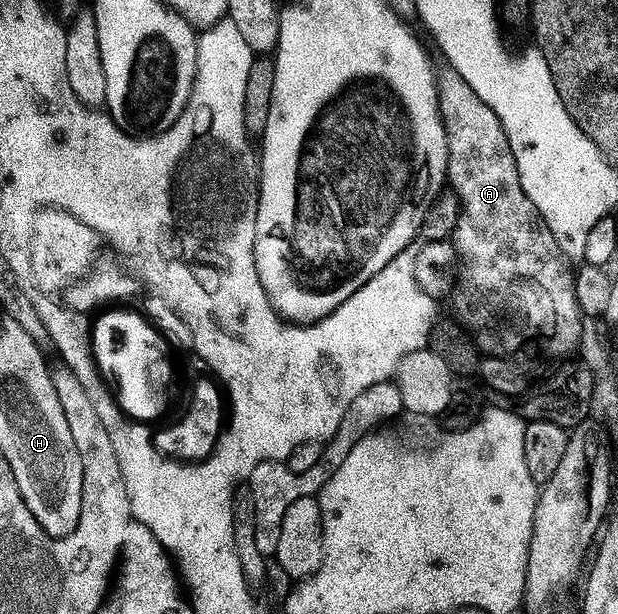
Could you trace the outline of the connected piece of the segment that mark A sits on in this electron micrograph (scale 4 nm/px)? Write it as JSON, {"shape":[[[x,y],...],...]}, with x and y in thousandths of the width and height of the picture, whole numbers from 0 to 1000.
{"shape":[[[710,112],[706,132],[709,174],[725,228],[722,293],[727,308],[738,313],[744,344],[731,383],[744,428],[744,451],[735,461],[731,480],[733,516],[759,537],[775,572],[794,583],[838,580],[832,577],[843,570],[866,570],[871,577],[927,572],[937,562],[943,510],[932,489],[924,422],[913,417],[867,332],[845,311],[835,261],[803,182],[796,182],[733,112]]]}

